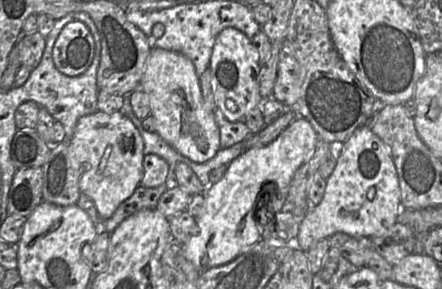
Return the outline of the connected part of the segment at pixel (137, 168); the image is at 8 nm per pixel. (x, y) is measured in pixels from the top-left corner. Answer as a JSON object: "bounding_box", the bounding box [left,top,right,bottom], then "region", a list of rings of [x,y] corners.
{"bounding_box":[68,110,144,219],"region":[[[97,110],[79,118],[68,148],[69,153],[77,162],[81,193],[93,200],[102,219],[109,219],[118,206],[134,193],[143,177],[144,142],[140,133],[132,121],[121,111],[105,113]]]}

